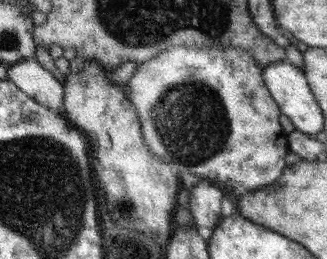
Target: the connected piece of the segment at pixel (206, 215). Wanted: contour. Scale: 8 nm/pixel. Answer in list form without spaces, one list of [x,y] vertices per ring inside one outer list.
[[[202,179],[196,185],[189,187],[189,208],[194,217],[195,226],[204,226],[214,230],[218,222],[222,221],[222,191],[212,181]]]

